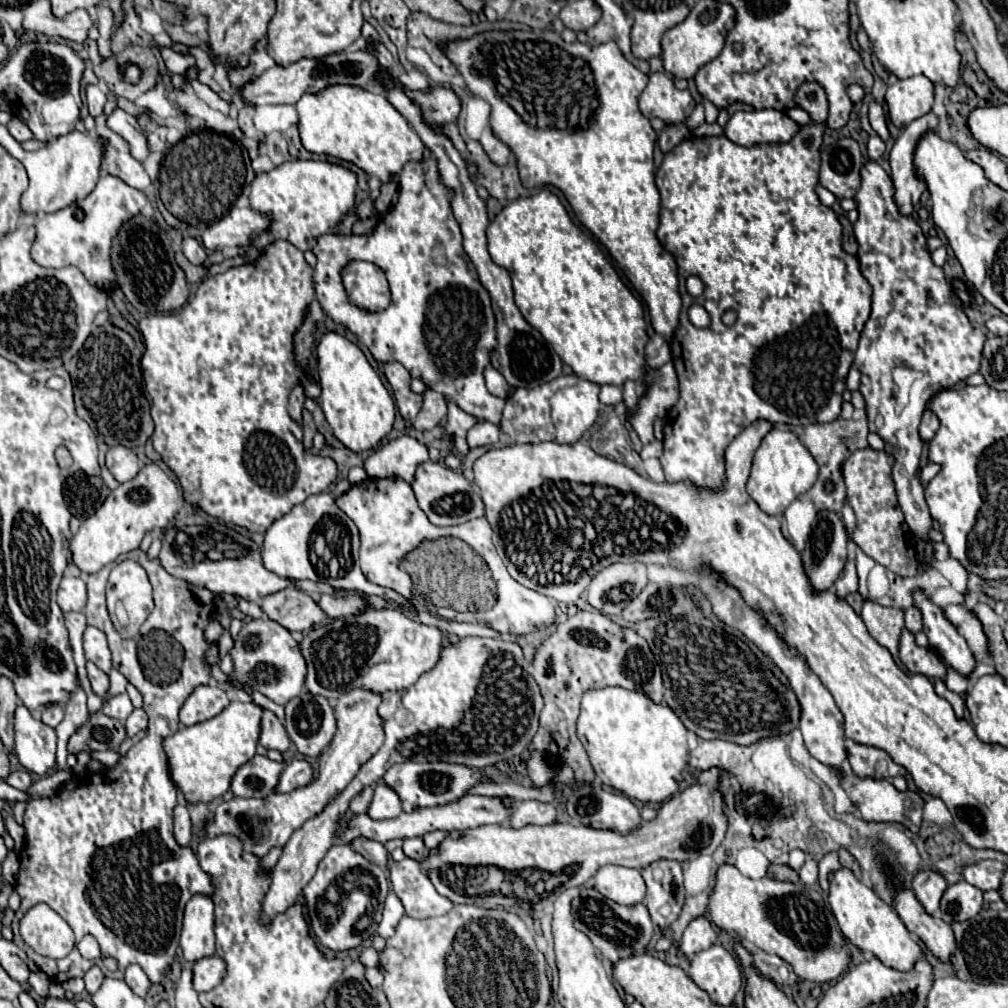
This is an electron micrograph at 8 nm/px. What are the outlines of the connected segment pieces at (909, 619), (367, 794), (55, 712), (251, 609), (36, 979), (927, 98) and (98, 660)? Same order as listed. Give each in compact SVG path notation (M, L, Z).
M910 607L904 611L906 613L906 629L912 633L922 631L922 613L918 607Z
M366 787L360 795L356 795L350 803L350 811L352 813L366 813L368 807L370 807L370 801L372 801L372 787Z
M42 705L42 709L38 711L38 715L40 715L40 719L46 725L56 727L62 721L62 717L64 717L64 707L62 705Z
M240 599L240 603L238 603L238 609L240 609L244 615L248 615L248 617L254 617L254 619L264 615L264 611L260 609L260 605L258 605L258 603L250 603L250 601L246 601L246 599L244 599L244 601Z
M36 971L36 973L32 973L30 975L30 985L32 985L32 989L38 993L38 995L42 995L42 997L46 997L48 995L48 985L50 985L50 979L44 975L44 973L40 973L40 971Z
M914 75L896 79L886 91L886 105L890 121L900 127L926 115L934 103L934 83L928 77Z
M86 625L86 633L82 635L82 643L84 643L84 655L86 655L86 659L92 661L92 663L96 663L104 673L110 673L110 669L112 669L112 657L110 657L106 635L98 627Z

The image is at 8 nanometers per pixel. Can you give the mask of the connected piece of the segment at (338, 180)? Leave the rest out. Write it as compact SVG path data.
M286 161L270 173L256 175L252 181L250 207L260 213L272 213L274 221L270 225L270 235L262 235L252 241L260 251L276 241L286 239L302 251L308 251L316 245L316 239L328 233L342 215L350 213L356 205L356 173L350 169L328 163L328 161Z

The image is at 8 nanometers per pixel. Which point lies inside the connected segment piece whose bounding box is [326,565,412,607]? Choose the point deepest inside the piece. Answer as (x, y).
(353, 579)

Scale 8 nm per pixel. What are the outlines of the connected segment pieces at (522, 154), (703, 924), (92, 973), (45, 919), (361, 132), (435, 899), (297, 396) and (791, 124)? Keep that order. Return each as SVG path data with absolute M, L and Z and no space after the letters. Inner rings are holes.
M540 29L540 31L484 31L484 33L476 33L474 37L466 39L466 41L448 41L448 43L440 43L440 49L446 53L446 57L452 61L452 65L458 69L458 73L464 77L466 81L466 89L474 95L484 99L486 103L490 103L492 111L490 111L490 127L494 131L494 135L510 147L510 151L516 155L516 165L518 165L518 173L520 173L520 181L526 188L542 187L543 185L551 185L558 187L564 197L568 199L570 207L574 209L578 221L594 235L598 237L598 241L608 249L608 253L612 255L612 259L618 263L620 269L624 269L630 277L628 281L632 283L632 287L640 293L640 297L646 301L648 311L650 311L650 321L656 333L662 333L666 339L672 337L676 325L678 325L678 315L680 315L680 295L678 295L678 277L676 277L676 261L674 257L660 245L660 241L656 239L656 229L658 229L658 213L660 213L660 193L656 189L655 183L655 165L652 161L656 145L656 131L652 129L650 121L640 113L638 109L638 97L644 91L646 83L648 83L648 75L644 75L642 71L638 71L632 63L628 63L618 45L614 45L614 41L602 43L602 45L588 45L588 43L564 43L564 39L552 31L552 29Z
M700 915L700 917L694 917L688 923L688 927L686 927L684 935L682 935L678 951L684 957L692 957L694 953L698 953L702 949L708 949L714 941L716 941L714 925L704 915Z
M94 965L94 967L84 975L84 981L86 981L86 991L88 991L88 993L96 993L96 991L100 989L102 981L104 981L104 975L102 975L100 967Z
M38 903L26 911L20 919L20 935L28 947L50 959L66 957L76 944L70 925L46 903Z
M328 85L322 93L302 95L294 107L300 117L298 131L306 151L350 161L370 177L380 177L382 183L388 183L390 175L400 173L408 161L422 159L424 145L418 133L382 93L358 89L356 85Z
M404 857L402 861L394 861L390 867L390 881L394 893L400 897L406 915L414 919L436 917L448 913L454 903L448 897L442 897L430 877L422 873L420 861Z
M296 385L288 401L288 413L296 423L302 423L302 409L304 409L304 393L302 393L302 387Z
M760 109L760 111L738 111L730 117L724 133L730 141L738 143L738 145L762 145L762 143L786 143L794 137L794 133L798 133L800 125L796 121L792 121L784 111L776 111L776 109Z

